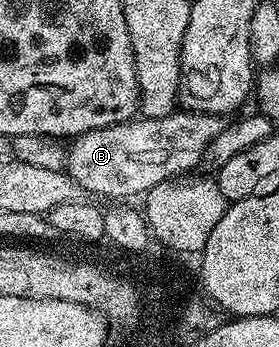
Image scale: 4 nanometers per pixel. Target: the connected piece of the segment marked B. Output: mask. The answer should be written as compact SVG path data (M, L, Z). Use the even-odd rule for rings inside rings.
M177 110L162 118L145 116L133 118L114 126L90 130L71 141L68 148L66 171L77 180L78 186L84 189L85 193L97 192L100 196L116 196L112 198L132 198L128 196L140 198L163 180L183 177L185 174L191 173L193 171L191 168L196 163L200 164L203 161L207 146L214 141L218 134L222 133L225 125L226 120L223 116Z

